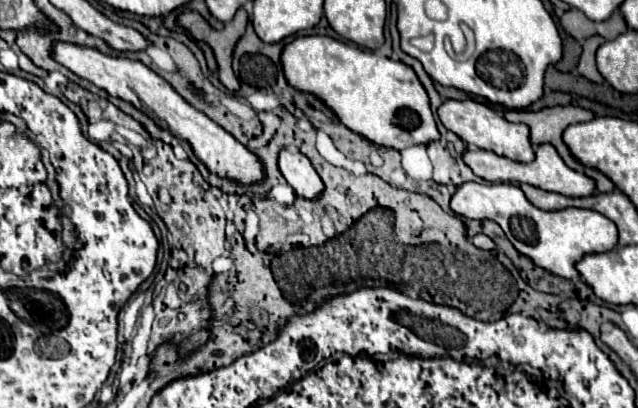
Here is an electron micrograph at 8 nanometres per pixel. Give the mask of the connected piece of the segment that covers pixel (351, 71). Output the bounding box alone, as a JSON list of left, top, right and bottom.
[280,36,440,150]

